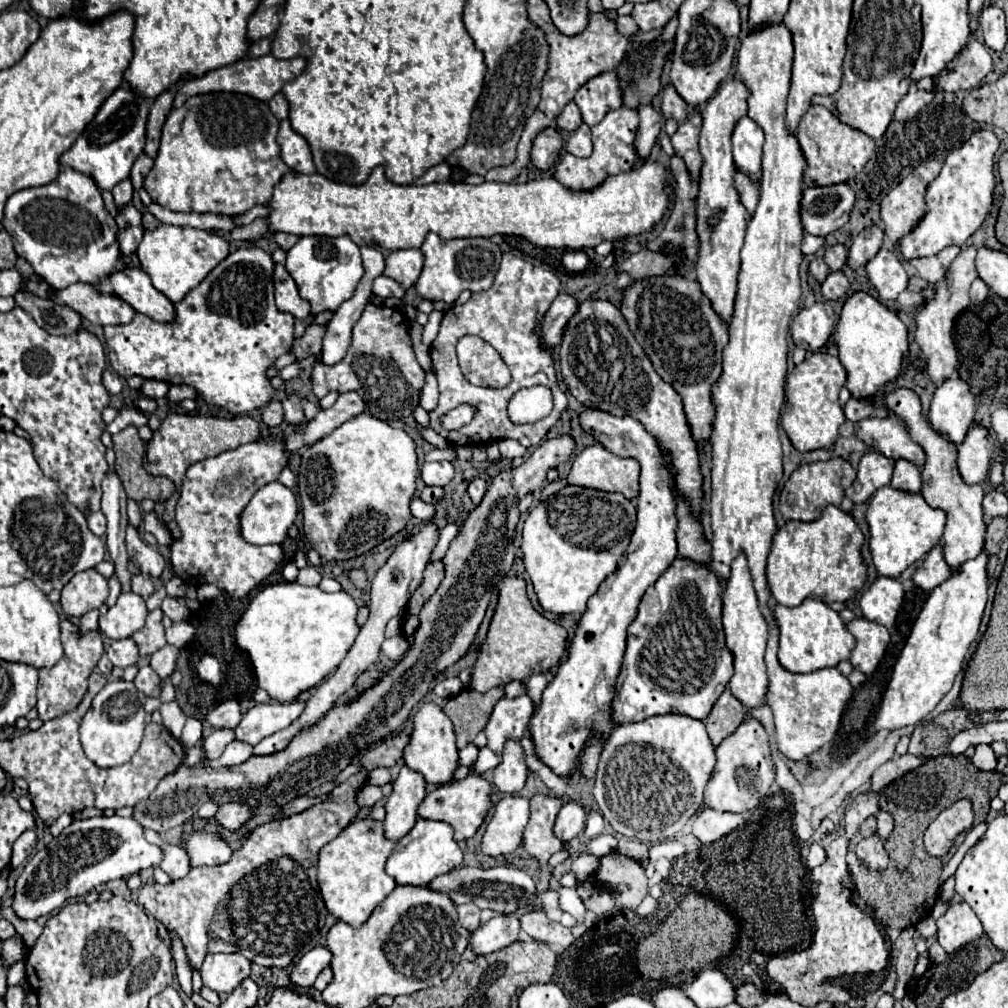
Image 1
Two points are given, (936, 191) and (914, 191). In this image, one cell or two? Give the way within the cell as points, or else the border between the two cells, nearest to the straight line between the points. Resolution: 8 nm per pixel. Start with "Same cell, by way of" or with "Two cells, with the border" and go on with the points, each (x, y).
Two cells, with the border (895, 250), (898, 239), (903, 237), (903, 234), (909, 233), (923, 217), (925, 213), (924, 195), (926, 187), (940, 174), (943, 160)

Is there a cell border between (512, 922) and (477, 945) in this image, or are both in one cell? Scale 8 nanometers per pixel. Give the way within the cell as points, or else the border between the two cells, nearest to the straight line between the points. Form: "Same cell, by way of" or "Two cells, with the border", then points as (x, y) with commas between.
Same cell, by way of (504, 924)

